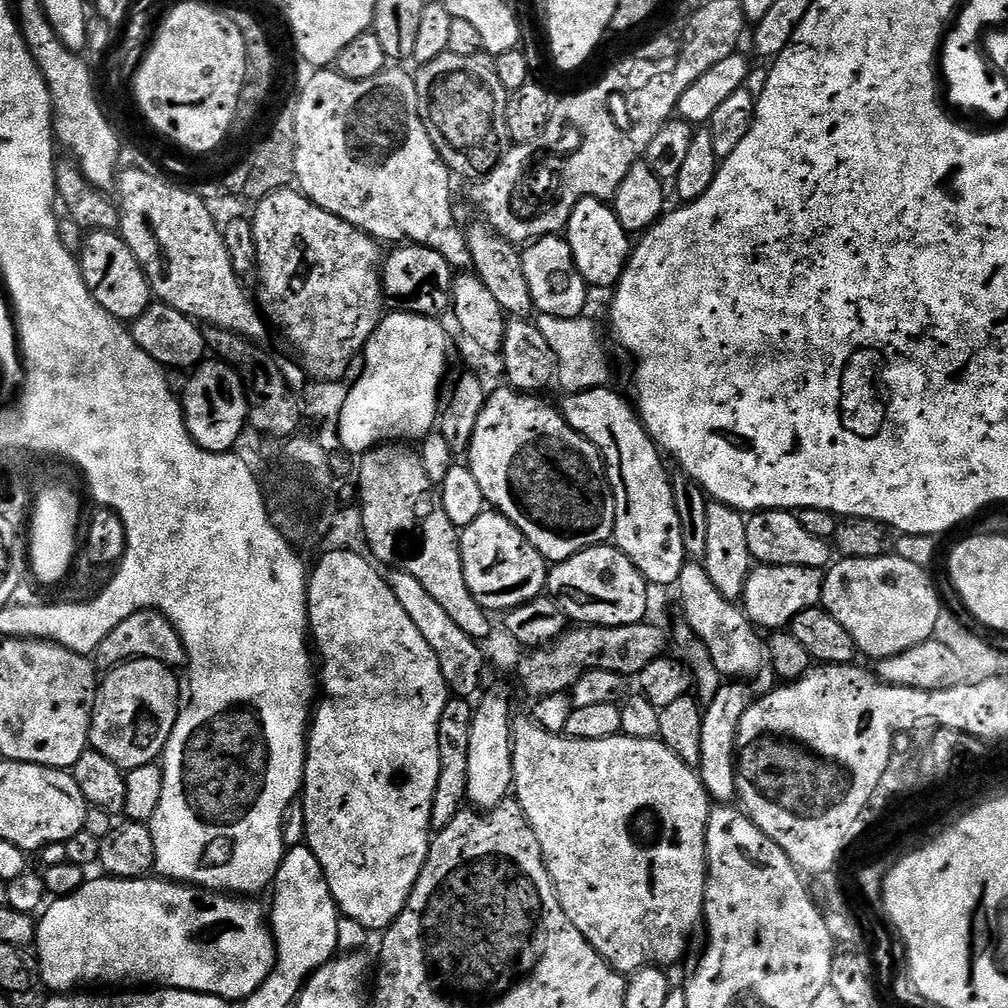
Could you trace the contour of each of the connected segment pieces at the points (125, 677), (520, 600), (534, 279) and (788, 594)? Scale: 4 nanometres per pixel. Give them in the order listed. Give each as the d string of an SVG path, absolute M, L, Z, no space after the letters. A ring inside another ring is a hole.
M128 660L103 677L92 706L92 725L88 731L91 751L110 758L114 766L137 768L155 764L163 757L164 747L180 717L182 696L177 673L162 662Z
M495 510L478 514L478 518L474 518L474 522L470 522L470 526L460 532L460 553L462 570L466 574L466 586L470 586L470 594L474 594L474 598L482 607L488 609L489 613L507 614L513 608L536 599L548 587L549 561L525 538L518 526L514 526L514 522L510 522Z
M563 235L542 236L531 241L523 249L526 283L530 286L532 307L541 316L553 316L563 320L575 320L585 315L590 286L578 274L578 266L572 257L572 251Z
M761 564L753 567L742 597L742 607L757 629L784 630L802 610L815 608L824 595L825 573L819 568Z

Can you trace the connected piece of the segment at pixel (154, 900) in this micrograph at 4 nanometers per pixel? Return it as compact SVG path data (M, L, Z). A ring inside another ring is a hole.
M115 878L89 879L77 892L67 893L53 899L43 909L36 925L34 951L40 962L40 984L48 987L52 994L68 994L79 984L128 984L124 986L159 986L162 988L181 988L187 992L201 992L207 996L217 996L229 1002L242 1002L272 973L276 964L276 940L272 936L269 917L266 908L259 904L256 898L235 898L230 894L209 892L190 884L182 884L175 880L163 878L141 878L138 880L118 880Z

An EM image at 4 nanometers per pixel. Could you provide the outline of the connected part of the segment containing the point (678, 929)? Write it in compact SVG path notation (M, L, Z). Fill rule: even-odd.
M525 718L517 719L512 725L512 786L514 798L520 804L530 830L534 830L534 838L538 838L544 865L552 879L558 902L562 910L566 910L566 918L574 922L578 934L582 934L582 938L586 938L586 942L594 946L599 956L621 974L631 974L640 968L681 963L685 959L683 956L688 948L688 939L691 938L696 923L701 923L704 914L704 895L708 881L706 826L710 797L700 781L697 769L686 766L686 762L675 756L659 738L643 740L637 736L621 734L597 740L573 740L567 734L547 732L535 720Z

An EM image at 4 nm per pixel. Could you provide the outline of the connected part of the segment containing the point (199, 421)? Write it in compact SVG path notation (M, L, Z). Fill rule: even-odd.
M208 358L196 365L188 377L182 407L188 433L193 442L207 452L232 452L248 424L248 395L244 392L244 381L231 364L225 364L219 358Z

